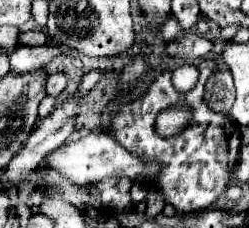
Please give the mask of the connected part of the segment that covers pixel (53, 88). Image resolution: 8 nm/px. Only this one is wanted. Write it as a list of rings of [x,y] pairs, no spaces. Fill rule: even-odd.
[[[61,72],[51,74],[51,76],[47,78],[47,94],[49,94],[49,96],[59,96],[65,86],[67,86],[67,78],[65,78],[65,74],[61,74]]]

